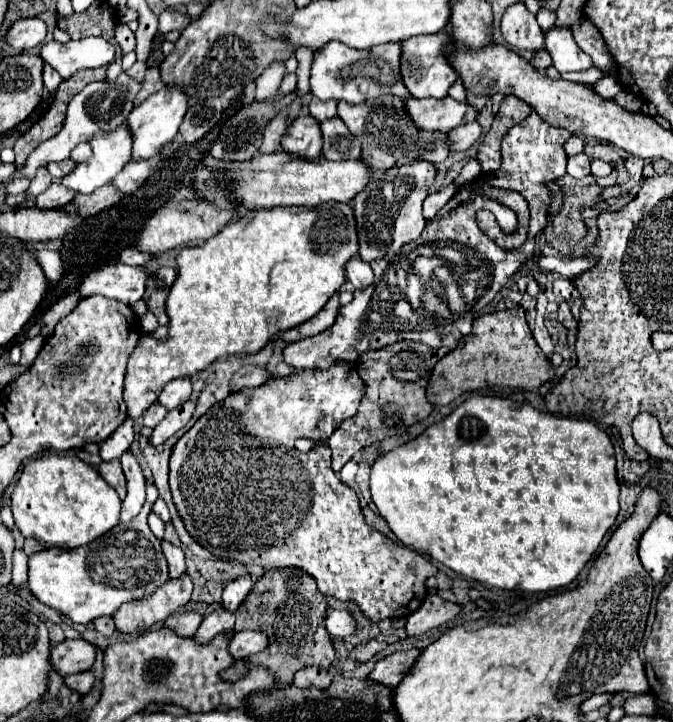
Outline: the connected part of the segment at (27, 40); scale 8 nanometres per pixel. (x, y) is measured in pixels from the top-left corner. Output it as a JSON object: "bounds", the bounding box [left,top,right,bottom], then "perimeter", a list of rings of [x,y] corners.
{"bounds":[4,18,46,52],"perimeter":[[[20,18],[4,34],[10,48],[24,52],[42,46],[46,40],[46,24],[40,18]]]}

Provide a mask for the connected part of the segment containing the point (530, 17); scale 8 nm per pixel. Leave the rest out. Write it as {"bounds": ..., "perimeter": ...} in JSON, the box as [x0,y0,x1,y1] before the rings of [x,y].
{"bounds":[500,2,544,50],"perimeter":[[[522,2],[510,6],[502,16],[500,30],[504,40],[512,48],[534,48],[540,50],[544,45],[544,35],[538,26],[536,16]]]}

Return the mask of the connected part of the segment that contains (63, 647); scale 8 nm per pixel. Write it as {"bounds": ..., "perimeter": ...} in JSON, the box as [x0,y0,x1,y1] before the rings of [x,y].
{"bounds":[52,638,98,676],"perimeter":[[[82,638],[64,640],[52,646],[52,664],[60,676],[86,672],[96,662],[98,648]]]}

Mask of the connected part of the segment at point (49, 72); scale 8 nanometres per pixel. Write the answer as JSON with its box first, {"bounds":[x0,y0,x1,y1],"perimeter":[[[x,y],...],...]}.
{"bounds":[44,64,62,94],"perimeter":[[[46,64],[46,66],[44,66],[44,86],[46,86],[46,90],[48,90],[50,94],[54,94],[54,92],[58,90],[60,82],[62,82],[60,74],[56,74],[56,70],[52,70],[52,68]]]}

